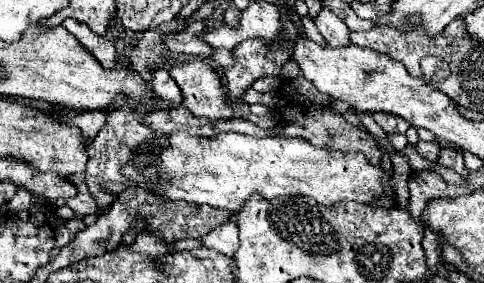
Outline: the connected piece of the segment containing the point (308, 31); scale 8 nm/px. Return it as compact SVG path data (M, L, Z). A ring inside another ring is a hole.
M304 16L304 18L300 18L302 20L302 26L304 26L304 34L310 38L310 40L314 40L316 44L320 44L320 46L324 46L326 42L324 42L324 38L320 36L320 32L318 32L318 28L316 28L316 24L308 18L308 16Z

